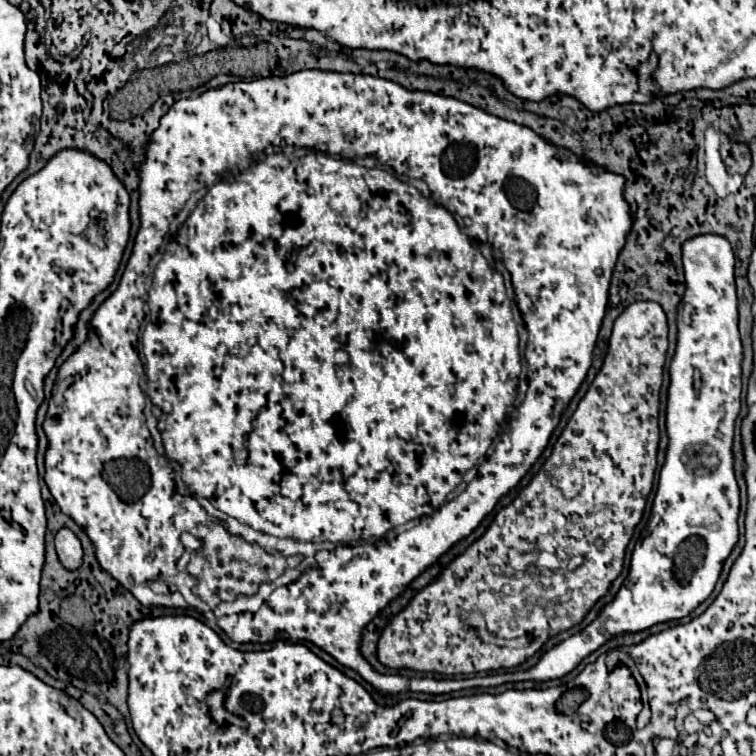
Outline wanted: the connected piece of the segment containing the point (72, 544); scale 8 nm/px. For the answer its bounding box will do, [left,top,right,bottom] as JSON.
[56,528,84,570]

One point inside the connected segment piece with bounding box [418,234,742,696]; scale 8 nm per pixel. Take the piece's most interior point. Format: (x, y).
(694, 526)

